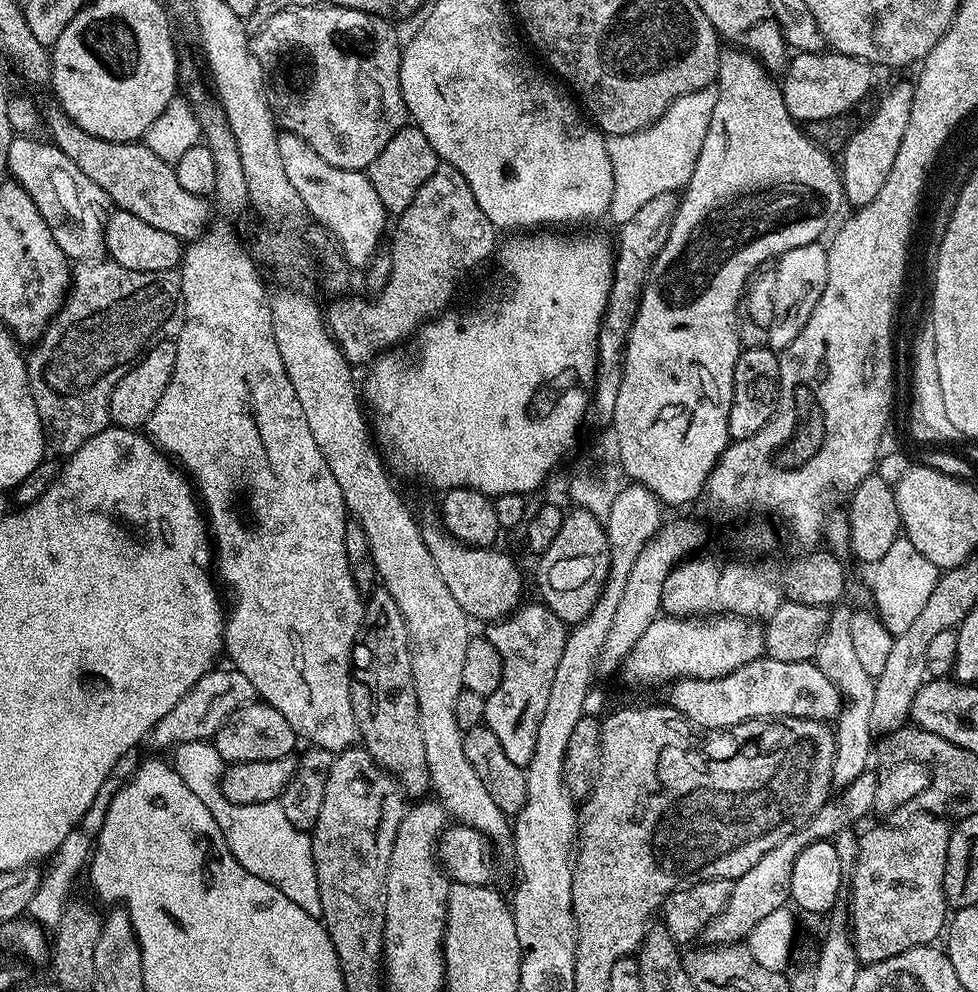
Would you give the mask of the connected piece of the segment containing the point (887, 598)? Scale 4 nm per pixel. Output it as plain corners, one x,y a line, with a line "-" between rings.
900,536
873,567
872,572
872,592
878,608
876,614
889,633
893,636
902,634
926,606
926,601
939,580
940,570
914,549
907,537

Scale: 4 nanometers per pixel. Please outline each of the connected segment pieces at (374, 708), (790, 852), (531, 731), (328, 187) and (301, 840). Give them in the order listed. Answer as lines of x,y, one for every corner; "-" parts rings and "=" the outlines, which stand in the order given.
383,586
377,587
367,597
364,620
360,623
360,635
356,637
356,644
352,647
352,705
363,748
372,755
374,762
378,762
381,768
385,768
395,778
405,797
423,797
427,793
424,791
429,791
432,779
426,766
422,726
418,722
418,694
414,694
412,648
408,644
406,618
402,618
398,602
394,602
394,598
=
874,770
863,772
844,788
838,795
831,797
820,807
802,827
790,834
785,841
770,850
765,857
758,860
742,878
733,881
731,896
727,906
719,912
704,928
701,939
710,946
727,946
741,943
750,930
762,922
763,918
776,910
785,907
790,901
791,875
794,872
794,861
816,841
835,839
838,833
851,829
858,820
873,811
874,791
877,790
879,773
=
543,602
521,603
515,612
503,620
493,620
487,625
488,640
502,654
502,682
498,690
484,702
484,724
498,738
506,758
514,766
527,769
534,758
534,746
538,742
538,726
542,714
546,714
546,702
550,699
550,682
554,682
554,670
562,658
570,628
=
280,132
278,155
286,169
286,178
298,190
298,198
304,203
303,211
313,216
311,219
333,237
339,251
344,251
344,260
352,268
364,270
372,263
381,247
380,239
385,239
384,219
386,213
374,186
363,171
348,172
338,166
330,166
314,149
293,132
=
199,740
178,744
171,753
170,763
176,769
178,778
182,778
182,782
190,786
190,791
206,802
210,814
214,814
214,822
218,822
218,830
222,830
222,838
226,838
230,854
234,854
237,862
250,870
250,874
258,874
262,882
278,886
278,890
282,890
290,902
302,906
306,914
319,918
322,898
318,898
318,874
314,870
311,835
290,826
277,801
235,804
227,800
220,789
226,761
218,754
215,743

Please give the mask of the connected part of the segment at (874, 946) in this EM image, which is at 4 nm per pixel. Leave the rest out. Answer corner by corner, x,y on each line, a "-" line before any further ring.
913,815
893,828
872,828
858,836
858,858
850,870
852,897
846,903
852,945
861,965
877,964
911,948
941,939
950,916
944,899
946,850
952,828
942,816

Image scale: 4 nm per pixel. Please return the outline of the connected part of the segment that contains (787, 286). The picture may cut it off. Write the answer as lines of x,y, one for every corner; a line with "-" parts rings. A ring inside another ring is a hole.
817,242
806,246
794,246
794,250
786,250
774,264
776,281
772,284
772,321
767,321
767,347
783,350
798,338
798,330
806,326
806,318
810,318
810,310
818,306
818,298
822,298
822,290
826,290
826,262
828,250
823,243

